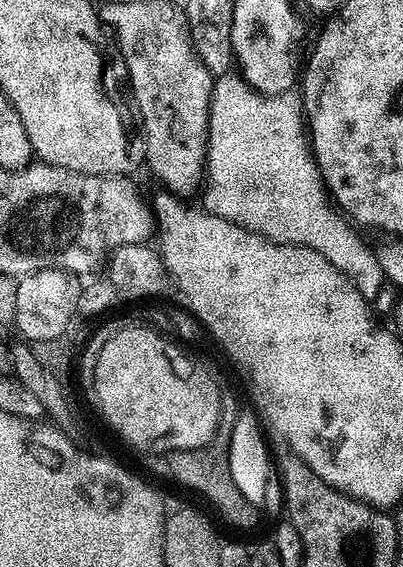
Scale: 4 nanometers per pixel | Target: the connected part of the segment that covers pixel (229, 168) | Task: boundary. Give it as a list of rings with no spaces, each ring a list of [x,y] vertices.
[[[241,85],[240,94],[228,98],[228,122],[213,121],[208,127],[208,161],[206,185],[203,187],[203,209],[222,220],[261,234],[270,242],[286,246],[305,246],[330,260],[362,292],[362,296],[375,300],[386,279],[375,258],[375,249],[368,248],[360,239],[361,231],[343,213],[338,212],[330,197],[316,159],[312,157],[306,137],[306,115],[299,93],[260,93],[251,86]]]

